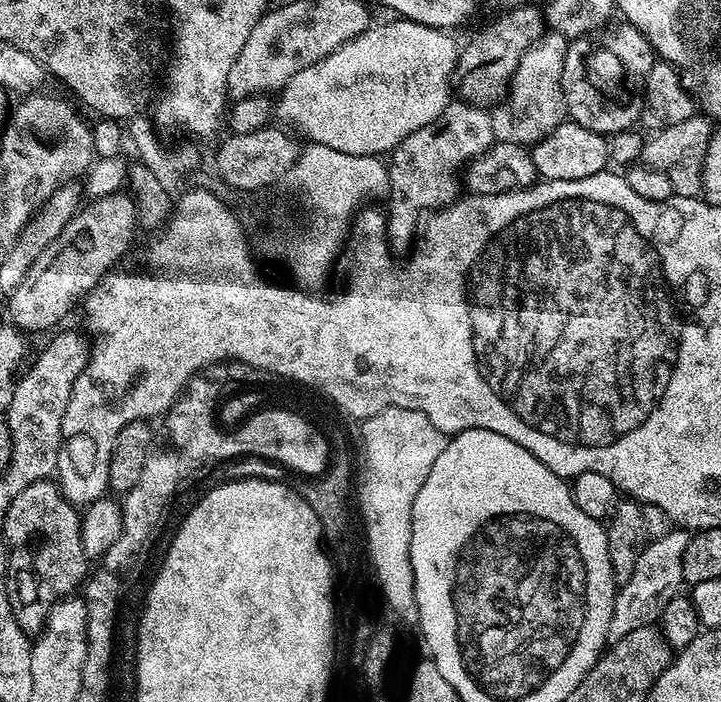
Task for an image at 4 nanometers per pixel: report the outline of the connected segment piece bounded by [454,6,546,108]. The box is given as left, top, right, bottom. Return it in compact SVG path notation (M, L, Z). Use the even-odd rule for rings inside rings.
M538 7L509 8L499 13L493 24L488 24L468 45L459 49L456 57L456 73L454 75L454 92L466 104L476 104L480 108L488 108L505 99L510 81L518 62L522 62L522 54L534 41L540 39L546 31L543 11Z

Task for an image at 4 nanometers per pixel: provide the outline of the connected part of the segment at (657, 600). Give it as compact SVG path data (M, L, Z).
M684 530L671 531L665 536L658 537L657 540L649 539L645 543L630 578L625 584L619 585L610 614L609 641L621 640L633 630L655 625L672 599L681 595L685 587L682 558L686 554L690 536Z

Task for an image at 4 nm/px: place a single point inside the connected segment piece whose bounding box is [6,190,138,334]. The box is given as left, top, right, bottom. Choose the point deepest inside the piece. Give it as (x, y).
(98, 236)

